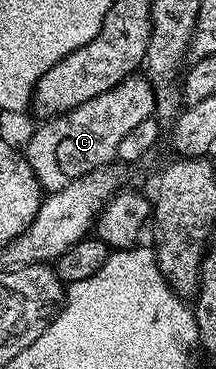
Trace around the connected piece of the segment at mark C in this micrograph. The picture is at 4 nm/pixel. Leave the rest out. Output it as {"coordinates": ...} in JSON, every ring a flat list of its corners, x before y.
{"coordinates":[[142,73,130,74,121,84,85,100,77,108,56,118,48,118,31,134,27,142,25,157,33,170,40,187,54,192,65,188,73,180,94,170,101,170,116,161,121,140,141,124,141,120,152,117,155,112,155,88,150,77,142,78]]}

